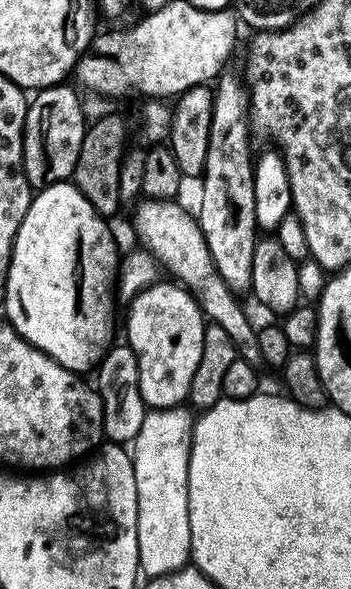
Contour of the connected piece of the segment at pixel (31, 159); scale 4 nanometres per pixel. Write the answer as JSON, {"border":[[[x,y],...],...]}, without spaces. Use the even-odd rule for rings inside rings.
{"border":[[[49,86],[37,91],[29,99],[24,124],[22,163],[31,187],[41,188],[73,179],[76,160],[80,160],[80,148],[84,144],[88,117],[82,111],[79,91],[71,86]]]}

